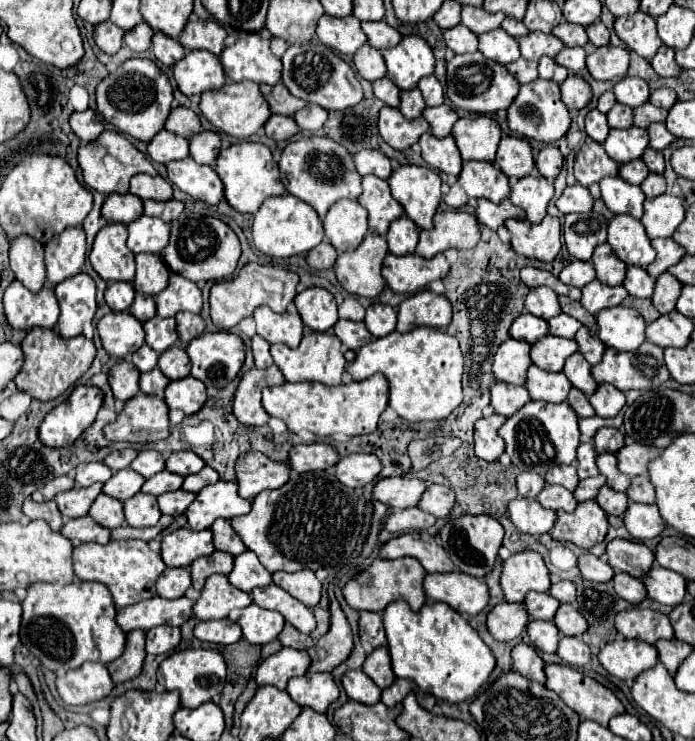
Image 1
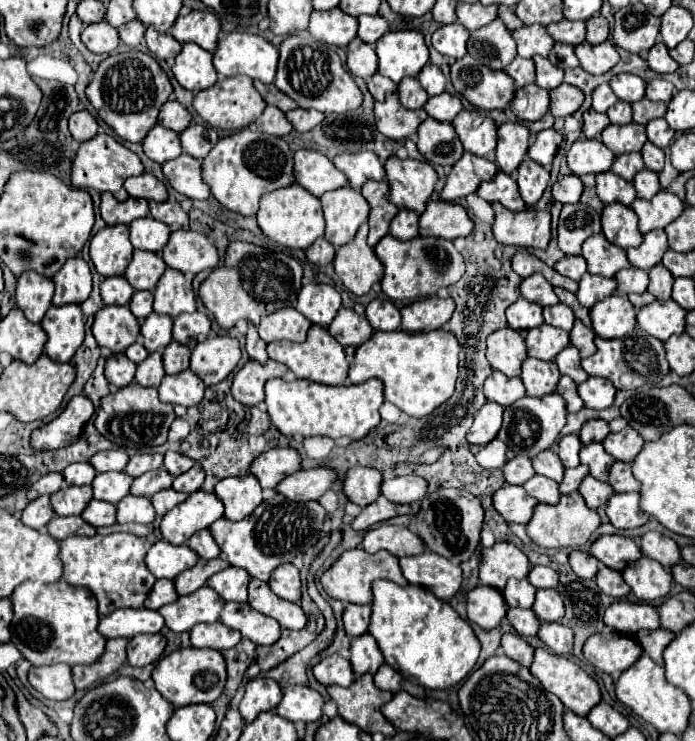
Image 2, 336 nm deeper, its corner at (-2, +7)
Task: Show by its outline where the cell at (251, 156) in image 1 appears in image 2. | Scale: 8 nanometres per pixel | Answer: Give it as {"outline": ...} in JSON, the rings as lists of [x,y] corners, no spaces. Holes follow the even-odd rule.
{"outline":[[[240,130],[220,138],[210,154],[202,160],[202,180],[208,184],[212,196],[232,212],[254,216],[262,194],[294,184],[294,162],[288,144],[280,136]]]}

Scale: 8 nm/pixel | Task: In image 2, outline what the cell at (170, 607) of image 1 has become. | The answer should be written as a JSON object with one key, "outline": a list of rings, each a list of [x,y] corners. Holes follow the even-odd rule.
{"outline":[[[114,610],[100,620],[98,632],[106,638],[134,638],[136,634],[154,634],[164,626],[164,618],[156,610]]]}

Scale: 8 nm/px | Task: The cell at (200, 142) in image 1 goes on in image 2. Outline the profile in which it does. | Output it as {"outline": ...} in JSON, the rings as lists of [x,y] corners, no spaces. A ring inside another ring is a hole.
{"outline":[[[192,124],[180,134],[180,140],[186,154],[202,160],[214,148],[214,142],[218,142],[218,134],[212,126]]]}

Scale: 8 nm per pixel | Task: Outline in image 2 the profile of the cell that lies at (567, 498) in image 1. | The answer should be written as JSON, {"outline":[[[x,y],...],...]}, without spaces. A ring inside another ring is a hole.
{"outline":[[[532,476],[528,482],[522,484],[522,488],[532,496],[536,498],[538,502],[542,504],[554,504],[558,502],[560,498],[560,492],[558,492],[558,484],[550,478],[544,478],[544,476]]]}

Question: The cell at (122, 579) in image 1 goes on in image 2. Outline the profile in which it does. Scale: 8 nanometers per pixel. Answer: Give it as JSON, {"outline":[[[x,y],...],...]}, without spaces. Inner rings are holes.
{"outline":[[[134,534],[110,536],[70,536],[60,544],[60,560],[64,562],[64,580],[70,586],[86,586],[98,600],[98,616],[106,616],[118,608],[142,608],[146,594],[156,582],[144,564],[146,546]]]}

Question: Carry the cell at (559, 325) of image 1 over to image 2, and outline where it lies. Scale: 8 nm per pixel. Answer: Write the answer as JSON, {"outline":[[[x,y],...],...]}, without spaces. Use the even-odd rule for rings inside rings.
{"outline":[[[554,304],[554,306],[544,308],[544,322],[550,324],[550,326],[556,326],[556,328],[562,328],[562,330],[570,332],[574,320],[576,318],[566,304]]]}

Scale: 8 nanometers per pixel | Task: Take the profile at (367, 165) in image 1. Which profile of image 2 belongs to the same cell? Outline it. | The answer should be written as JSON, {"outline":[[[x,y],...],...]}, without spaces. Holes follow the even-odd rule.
{"outline":[[[372,152],[340,154],[332,160],[332,164],[348,178],[348,184],[354,190],[368,180],[384,180],[384,166]]]}

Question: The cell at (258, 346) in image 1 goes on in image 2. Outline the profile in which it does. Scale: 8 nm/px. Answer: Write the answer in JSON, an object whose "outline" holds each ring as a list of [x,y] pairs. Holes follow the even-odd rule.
{"outline":[[[248,324],[248,332],[246,332],[246,352],[252,360],[258,360],[260,364],[268,362],[268,354],[266,354],[266,342],[258,336],[256,326]]]}

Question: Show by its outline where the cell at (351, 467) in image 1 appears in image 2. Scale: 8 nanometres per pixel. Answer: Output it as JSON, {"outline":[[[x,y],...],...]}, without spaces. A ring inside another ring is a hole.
{"outline":[[[330,468],[298,470],[278,482],[274,490],[292,502],[310,502],[318,500],[332,486],[334,478],[334,470]]]}

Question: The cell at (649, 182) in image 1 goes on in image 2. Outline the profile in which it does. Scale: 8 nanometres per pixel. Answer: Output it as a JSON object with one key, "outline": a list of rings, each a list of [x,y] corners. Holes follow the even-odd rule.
{"outline":[[[640,170],[634,180],[632,180],[634,188],[636,188],[636,194],[638,198],[644,198],[644,200],[650,200],[658,190],[660,190],[660,182],[658,182],[658,174],[654,174],[652,170]]]}

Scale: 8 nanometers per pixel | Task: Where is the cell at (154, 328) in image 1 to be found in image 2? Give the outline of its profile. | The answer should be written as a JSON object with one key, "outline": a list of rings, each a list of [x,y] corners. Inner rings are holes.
{"outline":[[[150,314],[144,318],[140,326],[142,342],[148,352],[164,352],[164,348],[172,340],[172,318],[160,316],[160,314]]]}

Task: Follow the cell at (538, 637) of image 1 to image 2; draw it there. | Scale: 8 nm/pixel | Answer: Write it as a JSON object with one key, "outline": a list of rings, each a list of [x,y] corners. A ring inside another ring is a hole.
{"outline":[[[510,608],[506,612],[508,622],[512,624],[512,628],[520,634],[520,636],[536,636],[538,632],[538,618],[534,618],[532,610],[522,610],[522,608]]]}

